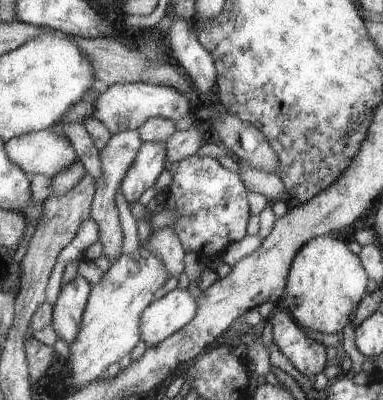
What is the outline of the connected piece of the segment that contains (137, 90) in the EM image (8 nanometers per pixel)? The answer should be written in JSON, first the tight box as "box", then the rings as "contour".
{"box":[93,83,190,135],"contour":[[[116,83],[101,87],[101,94],[95,103],[93,115],[108,128],[112,135],[115,135],[122,131],[138,129],[146,119],[152,117],[162,117],[176,122],[184,118],[188,110],[190,110],[188,94],[172,85]]]}

